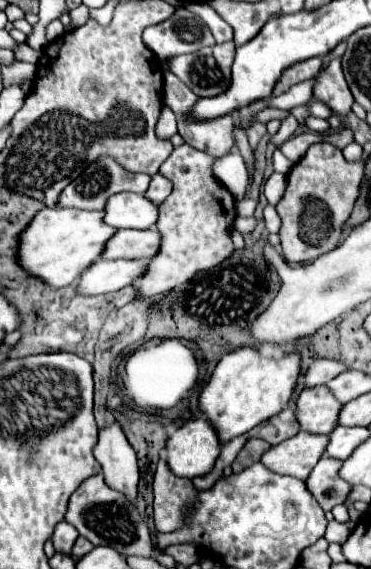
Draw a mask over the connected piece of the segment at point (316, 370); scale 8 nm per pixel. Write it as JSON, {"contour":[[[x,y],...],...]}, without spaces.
{"contour":[[[316,359],[306,373],[306,385],[312,387],[312,385],[328,383],[330,379],[338,377],[344,371],[348,371],[348,367],[336,359]]]}

